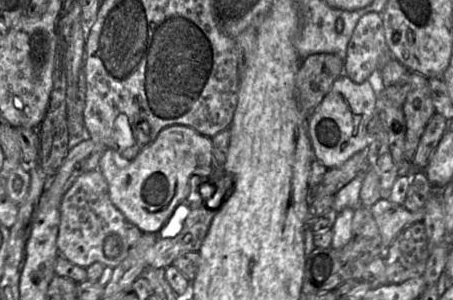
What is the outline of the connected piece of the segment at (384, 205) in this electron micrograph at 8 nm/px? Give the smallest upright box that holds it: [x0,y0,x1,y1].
[370,198,425,247]

